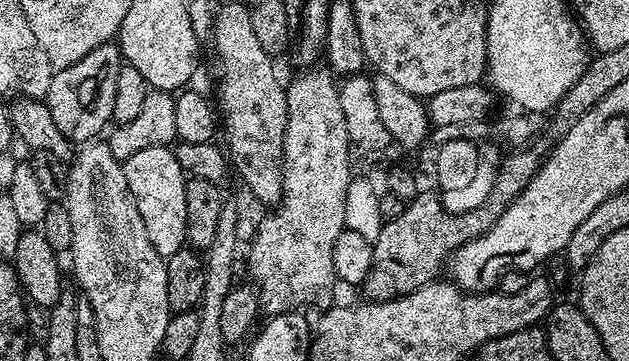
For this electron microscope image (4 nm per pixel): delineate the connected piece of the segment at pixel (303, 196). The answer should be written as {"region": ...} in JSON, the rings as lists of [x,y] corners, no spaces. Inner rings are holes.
{"region":[[[323,66],[308,67],[292,84],[286,85],[286,90],[288,114],[283,139],[283,199],[260,222],[251,240],[251,253],[247,256],[250,279],[259,293],[262,311],[268,317],[302,309],[302,304],[323,308],[334,298],[337,281],[333,270],[333,242],[337,242],[337,234],[347,227],[345,194],[353,179],[352,142],[349,130],[345,130],[345,114],[341,114],[341,98],[332,73]]]}

